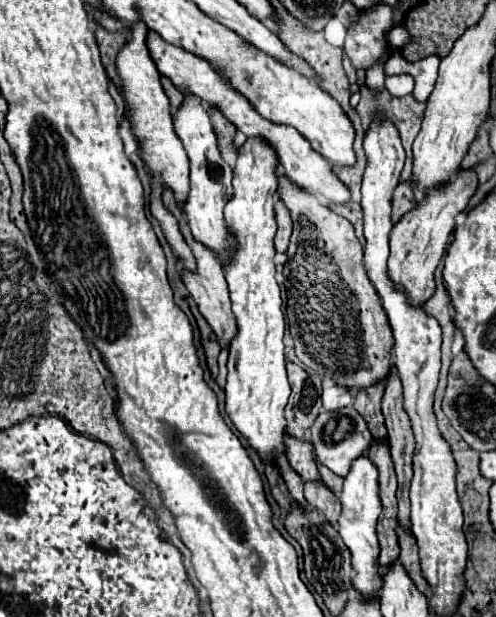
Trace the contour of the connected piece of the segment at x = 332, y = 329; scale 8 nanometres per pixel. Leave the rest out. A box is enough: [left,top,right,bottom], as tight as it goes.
[278,176,394,390]

